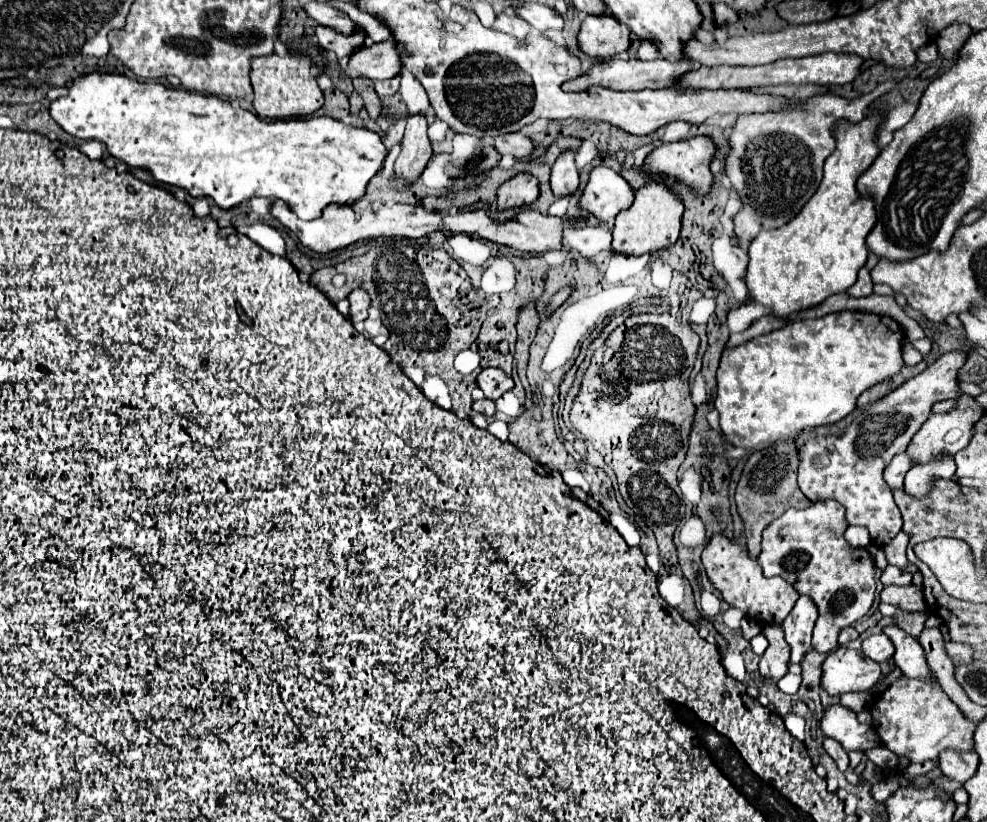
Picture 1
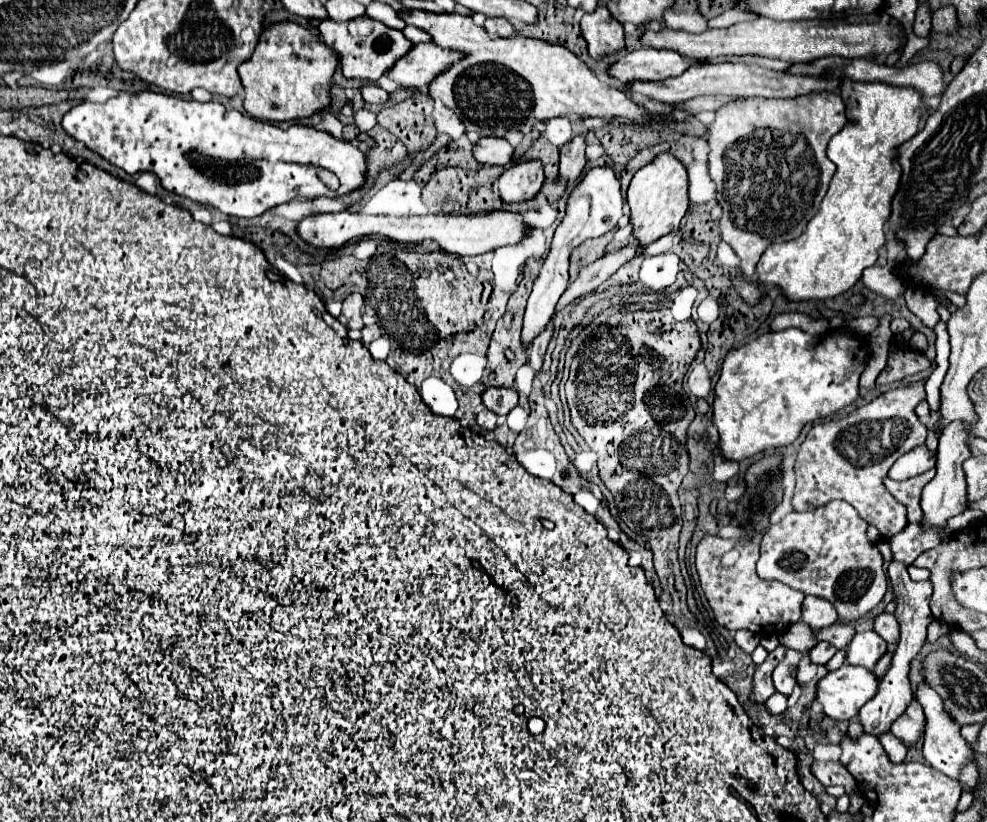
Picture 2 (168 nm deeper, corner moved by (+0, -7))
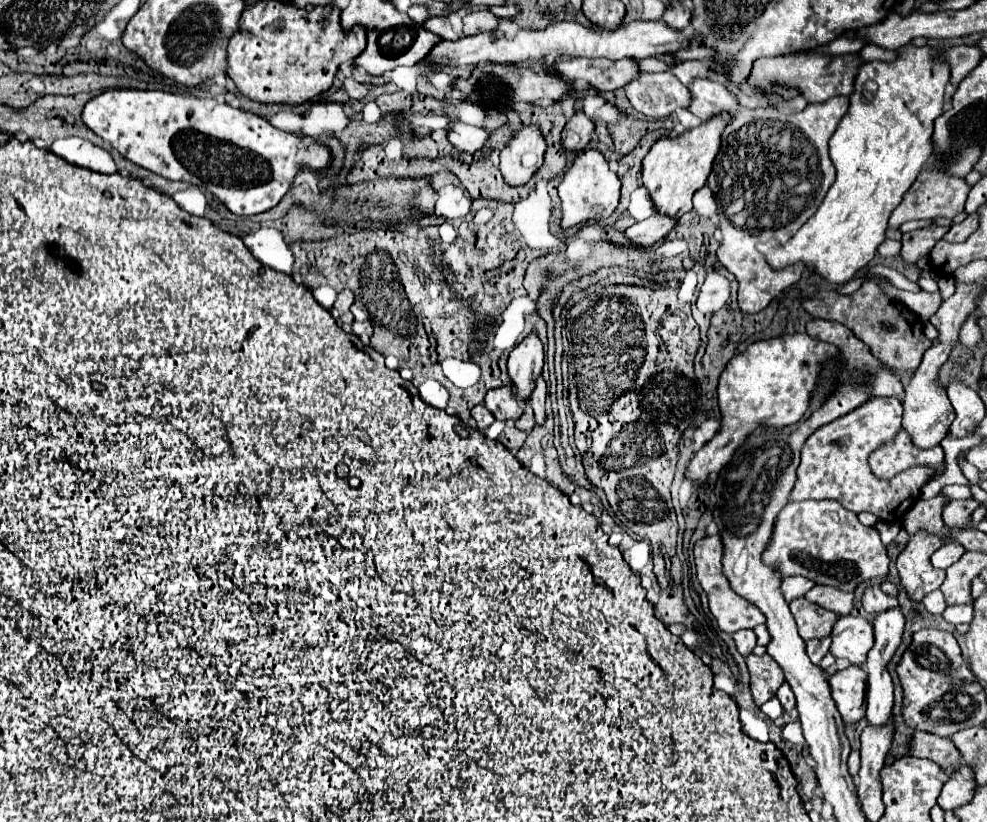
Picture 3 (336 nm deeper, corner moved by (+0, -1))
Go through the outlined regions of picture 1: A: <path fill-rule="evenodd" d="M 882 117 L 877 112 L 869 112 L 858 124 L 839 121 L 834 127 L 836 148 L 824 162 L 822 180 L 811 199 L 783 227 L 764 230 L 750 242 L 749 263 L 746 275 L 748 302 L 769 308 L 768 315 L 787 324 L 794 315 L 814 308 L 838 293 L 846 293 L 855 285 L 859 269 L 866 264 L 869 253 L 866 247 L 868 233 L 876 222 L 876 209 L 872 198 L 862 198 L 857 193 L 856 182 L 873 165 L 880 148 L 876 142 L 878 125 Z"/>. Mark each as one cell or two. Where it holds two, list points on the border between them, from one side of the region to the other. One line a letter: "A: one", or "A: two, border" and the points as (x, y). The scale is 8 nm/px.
A: one

